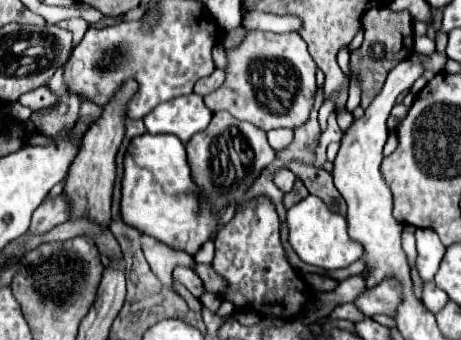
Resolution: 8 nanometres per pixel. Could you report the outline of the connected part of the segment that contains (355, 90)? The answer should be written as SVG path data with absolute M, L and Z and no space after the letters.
M352 79L350 87L348 87L348 103L346 103L346 107L348 107L348 111L354 111L354 107L358 107L358 105L360 105L360 85Z

